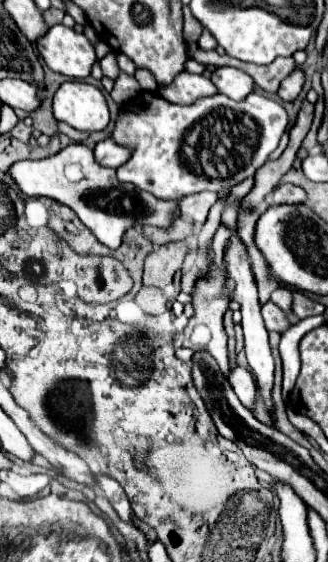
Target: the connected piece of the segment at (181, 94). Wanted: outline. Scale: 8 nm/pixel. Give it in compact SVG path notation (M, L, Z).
M179 73L175 83L171 83L171 87L159 87L159 95L171 103L179 103L179 105L191 105L197 99L203 97L211 97L219 93L217 87L211 83L211 79L203 77L203 75L193 75L193 73Z

